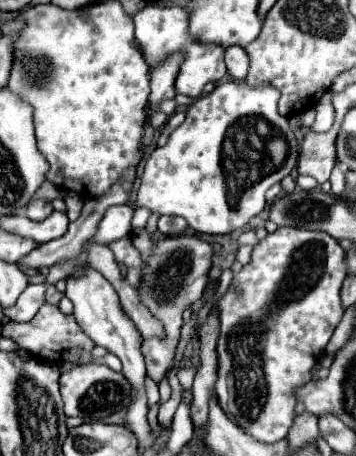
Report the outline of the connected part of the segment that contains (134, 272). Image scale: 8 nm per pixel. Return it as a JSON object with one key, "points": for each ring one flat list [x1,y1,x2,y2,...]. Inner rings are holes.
{"points":[[130,237,112,241,112,243,110,243,110,249,114,251,116,261,128,267,128,275,126,275,128,283,130,283,132,287,138,287,140,275,142,275,142,271,144,271,144,261,142,261,142,255,134,249]]}

